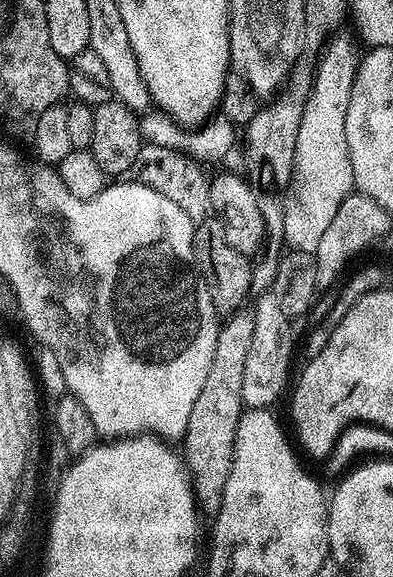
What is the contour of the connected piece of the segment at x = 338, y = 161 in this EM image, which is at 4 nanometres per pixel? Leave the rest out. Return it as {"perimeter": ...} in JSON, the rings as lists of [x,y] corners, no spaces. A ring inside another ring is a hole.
{"perimeter":[[[336,33],[334,37],[330,39],[322,47],[321,53],[318,55],[319,66],[314,67],[315,81],[311,84],[311,95],[307,97],[307,103],[303,109],[303,115],[301,116],[301,128],[297,132],[297,150],[295,152],[295,167],[291,171],[291,177],[289,179],[289,185],[291,185],[291,191],[287,194],[287,202],[282,203],[283,207],[283,241],[286,243],[291,250],[300,250],[306,254],[314,254],[317,244],[320,243],[321,236],[324,235],[325,228],[332,223],[333,216],[337,213],[337,208],[340,208],[341,202],[345,200],[346,197],[350,196],[353,192],[353,187],[355,181],[353,180],[353,172],[351,168],[351,161],[349,160],[349,144],[345,144],[345,112],[347,111],[347,105],[349,104],[349,96],[351,95],[351,89],[353,88],[353,80],[355,79],[355,73],[359,67],[359,59],[361,57],[361,49],[350,38],[347,34]]]}

